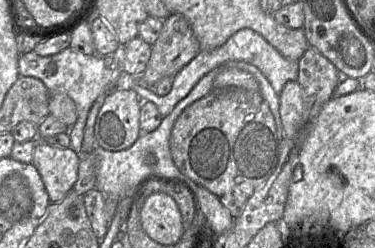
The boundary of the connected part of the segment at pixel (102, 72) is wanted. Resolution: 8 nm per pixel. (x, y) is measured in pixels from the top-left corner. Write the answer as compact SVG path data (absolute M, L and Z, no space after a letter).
M72 48L50 56L40 56L34 51L20 54L18 58L19 76L30 76L41 80L49 91L64 91L75 103L77 120L69 128L70 148L77 154L81 153L84 138L84 127L88 113L96 99L105 94L105 88L112 81L113 69L104 65L100 55L85 55Z

